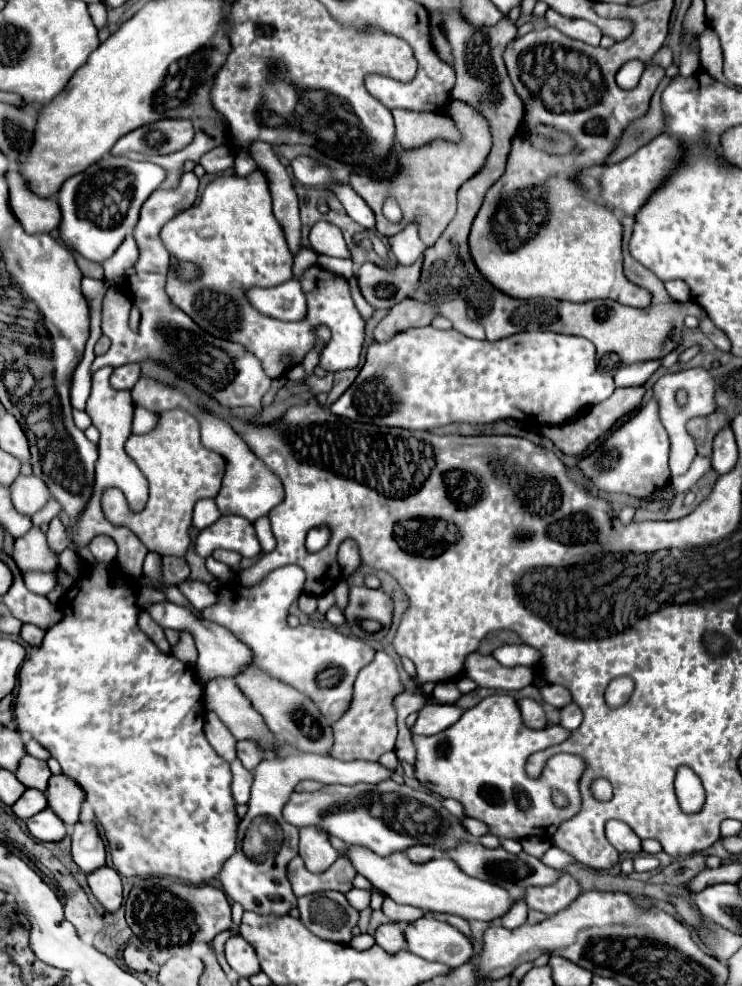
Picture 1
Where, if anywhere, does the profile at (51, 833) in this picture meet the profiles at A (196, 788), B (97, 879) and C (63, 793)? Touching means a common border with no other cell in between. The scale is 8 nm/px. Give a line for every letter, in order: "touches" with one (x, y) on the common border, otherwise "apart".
A: apart
B: apart
C: touches (58, 818)

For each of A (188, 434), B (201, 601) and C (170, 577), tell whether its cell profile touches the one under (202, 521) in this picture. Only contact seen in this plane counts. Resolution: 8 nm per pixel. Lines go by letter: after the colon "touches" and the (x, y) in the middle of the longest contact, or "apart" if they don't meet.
A: touches (194, 505)
B: apart
C: apart

